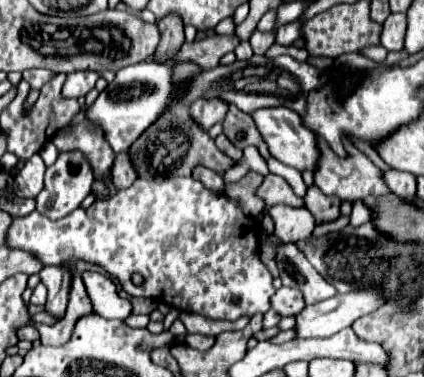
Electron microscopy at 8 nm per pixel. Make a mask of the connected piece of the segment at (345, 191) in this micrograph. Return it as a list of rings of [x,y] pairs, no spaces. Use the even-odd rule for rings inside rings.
[[[317,136],[317,146],[321,150],[321,162],[317,162],[317,170],[313,172],[317,188],[323,194],[339,196],[341,200],[351,200],[351,202],[361,200],[361,196],[381,196],[381,194],[387,194],[389,188],[381,180],[381,170],[365,154],[361,154],[347,138],[343,138],[343,144],[345,144],[345,150],[347,150],[345,158],[337,156],[329,148],[329,144],[321,136]]]

